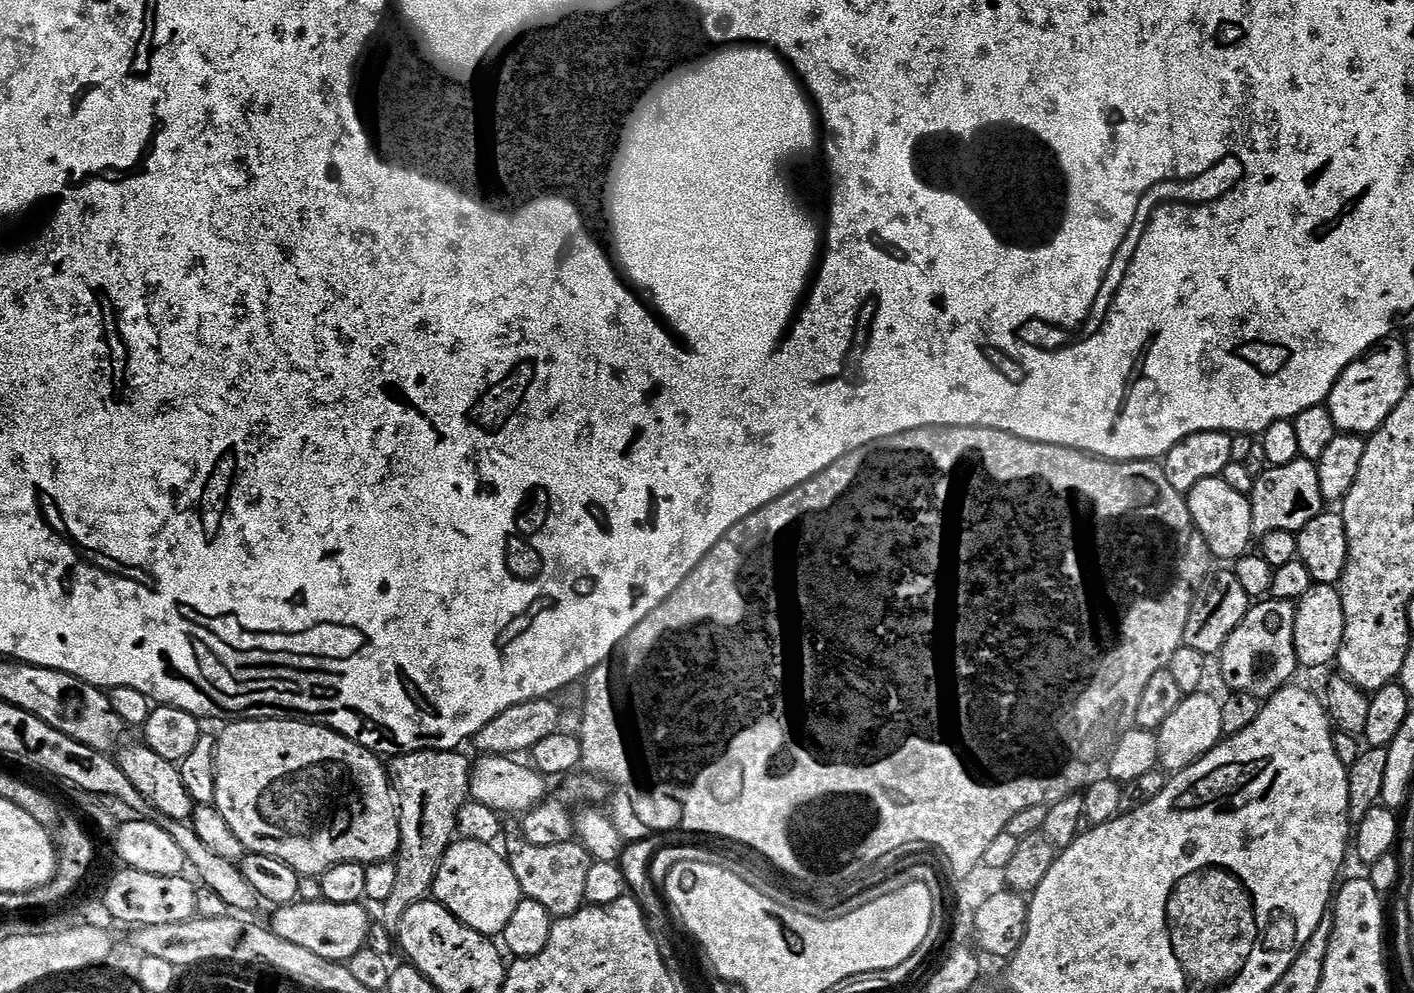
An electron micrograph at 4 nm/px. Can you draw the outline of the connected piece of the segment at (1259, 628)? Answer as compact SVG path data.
M1264 598L1249 607L1246 618L1242 618L1234 634L1226 638L1218 653L1225 689L1256 696L1263 702L1278 689L1293 683L1292 675L1298 672L1294 650L1295 617L1296 604L1290 600Z

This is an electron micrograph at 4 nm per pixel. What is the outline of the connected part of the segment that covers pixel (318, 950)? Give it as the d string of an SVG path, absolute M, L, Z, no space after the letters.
M300 900L295 904L281 904L275 909L270 922L271 931L294 946L303 946L322 958L347 962L351 956L358 954L360 948L368 942L370 919L363 903L332 904L329 900L306 902Z

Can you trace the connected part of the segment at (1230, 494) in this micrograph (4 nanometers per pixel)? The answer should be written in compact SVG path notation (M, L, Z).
M1219 476L1206 478L1206 482L1198 482L1194 490L1186 493L1188 509L1194 518L1194 526L1206 538L1208 548L1217 561L1237 561L1253 546L1252 502L1247 495L1239 493L1228 486Z

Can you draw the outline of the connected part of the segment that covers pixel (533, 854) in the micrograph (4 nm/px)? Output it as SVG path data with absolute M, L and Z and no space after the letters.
M516 834L508 840L506 859L514 878L518 878L521 893L527 899L546 906L553 918L573 916L585 907L586 877L592 865L592 855L579 842L569 842L558 846L534 846L523 835Z

